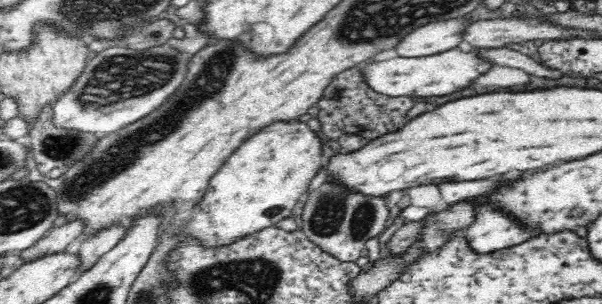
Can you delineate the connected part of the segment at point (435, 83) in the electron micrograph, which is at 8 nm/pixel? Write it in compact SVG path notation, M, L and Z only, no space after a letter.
M474 47L472 51L462 51L462 49L453 48L443 53L424 57L397 56L383 61L364 62L365 79L376 92L385 96L394 96L400 101L405 101L407 95L417 97L452 95L456 91L468 89L476 79L495 67L492 60L480 56L481 49Z

